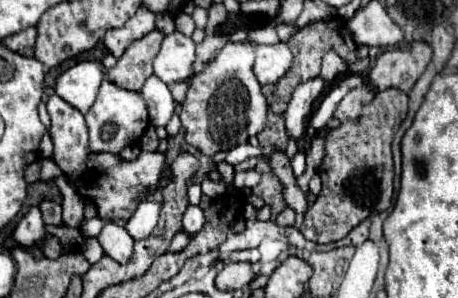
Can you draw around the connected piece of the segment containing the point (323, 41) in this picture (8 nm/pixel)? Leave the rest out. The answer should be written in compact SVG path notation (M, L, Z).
M334 17L334 19L338 19L338 21L318 21L318 23L310 23L310 25L302 27L296 35L290 37L288 47L294 53L294 67L276 83L274 97L272 97L272 105L270 105L270 109L276 115L284 115L286 113L288 101L290 101L294 89L300 83L310 81L310 79L316 79L320 75L320 61L322 61L322 57L324 57L326 51L332 51L334 49L346 63L354 63L356 61L356 43L354 43L350 31L346 29L346 25L340 23L344 19L340 19L340 17Z

